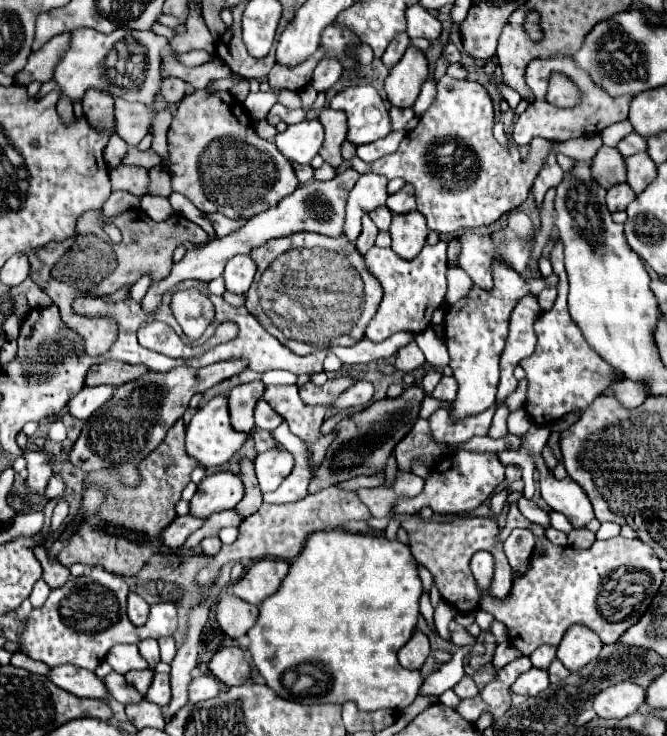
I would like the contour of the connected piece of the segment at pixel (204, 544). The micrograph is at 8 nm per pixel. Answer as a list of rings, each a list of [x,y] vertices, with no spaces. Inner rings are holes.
[[[213,536],[213,538],[203,538],[199,546],[201,546],[201,550],[203,550],[205,554],[215,556],[215,554],[217,554],[217,550],[221,548],[221,540],[219,540],[217,536]]]

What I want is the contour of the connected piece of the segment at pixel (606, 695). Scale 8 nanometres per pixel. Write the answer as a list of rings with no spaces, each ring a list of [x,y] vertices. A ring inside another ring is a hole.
[[[629,680],[605,688],[593,700],[593,710],[599,718],[625,718],[643,704],[645,690]]]

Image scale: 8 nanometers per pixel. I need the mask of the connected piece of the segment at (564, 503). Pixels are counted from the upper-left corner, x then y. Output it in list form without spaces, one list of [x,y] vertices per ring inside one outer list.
[[[541,464],[541,496],[549,504],[551,510],[563,512],[575,528],[583,528],[587,522],[591,522],[593,506],[585,494],[585,490],[573,482],[571,478],[555,480],[553,474]]]

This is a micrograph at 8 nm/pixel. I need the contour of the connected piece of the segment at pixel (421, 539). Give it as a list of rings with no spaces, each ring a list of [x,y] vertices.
[[[413,516],[413,518],[403,520],[401,526],[409,532],[413,558],[433,574],[433,580],[435,580],[441,596],[449,604],[453,604],[457,608],[457,612],[469,614],[479,606],[481,594],[477,590],[475,578],[469,568],[471,556],[479,550],[487,550],[494,556],[496,568],[491,594],[495,594],[497,598],[507,596],[512,584],[511,567],[504,553],[503,543],[498,539],[499,526],[493,518],[461,518],[461,520],[453,520],[453,522],[423,522],[419,516]]]

